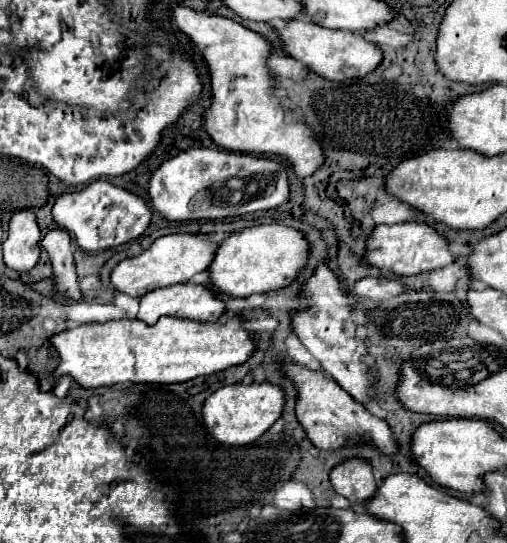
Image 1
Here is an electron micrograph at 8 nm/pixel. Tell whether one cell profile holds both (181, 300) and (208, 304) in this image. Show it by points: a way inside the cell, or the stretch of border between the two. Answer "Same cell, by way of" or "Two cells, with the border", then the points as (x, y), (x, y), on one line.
Same cell, by way of (185, 304)

